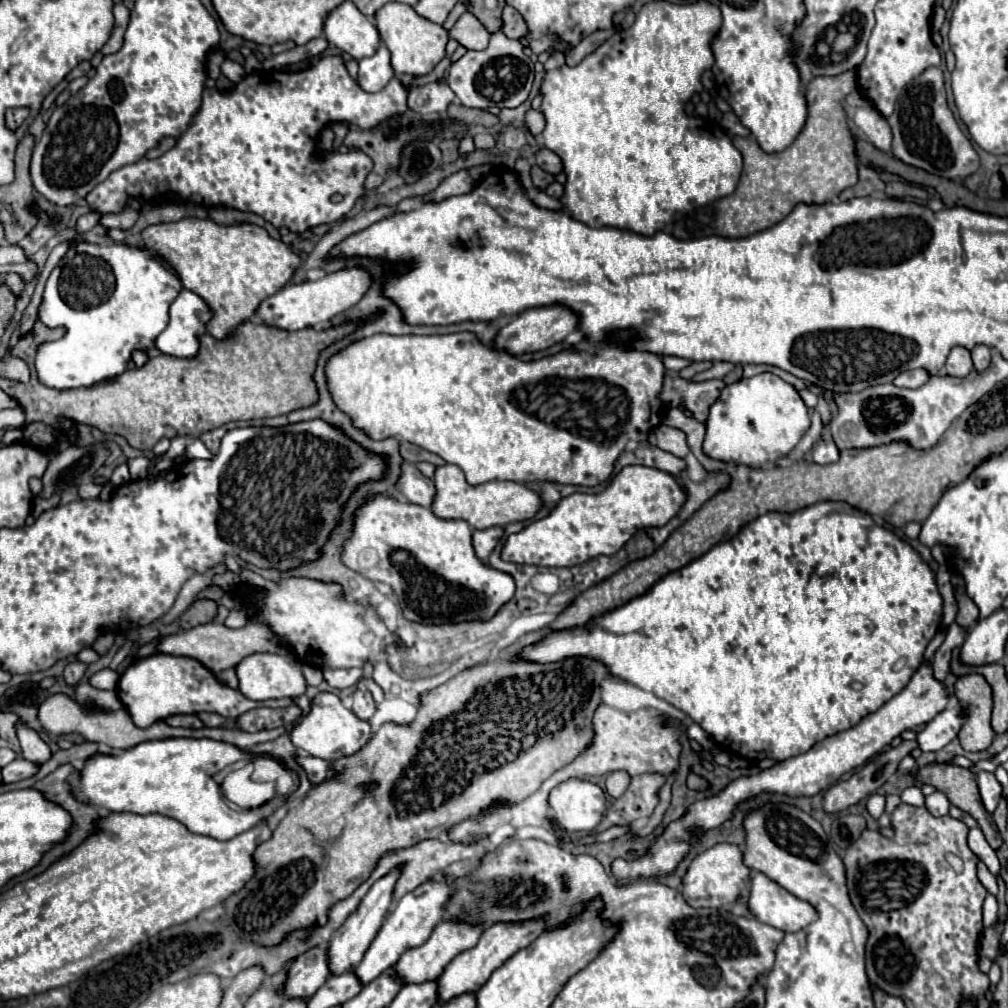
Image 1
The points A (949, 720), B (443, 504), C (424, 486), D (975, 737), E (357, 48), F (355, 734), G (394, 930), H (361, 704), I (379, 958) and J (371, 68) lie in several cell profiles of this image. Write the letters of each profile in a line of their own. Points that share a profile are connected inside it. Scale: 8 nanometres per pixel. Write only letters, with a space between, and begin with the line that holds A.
A
B
C
D
E
F
G I
H
J

